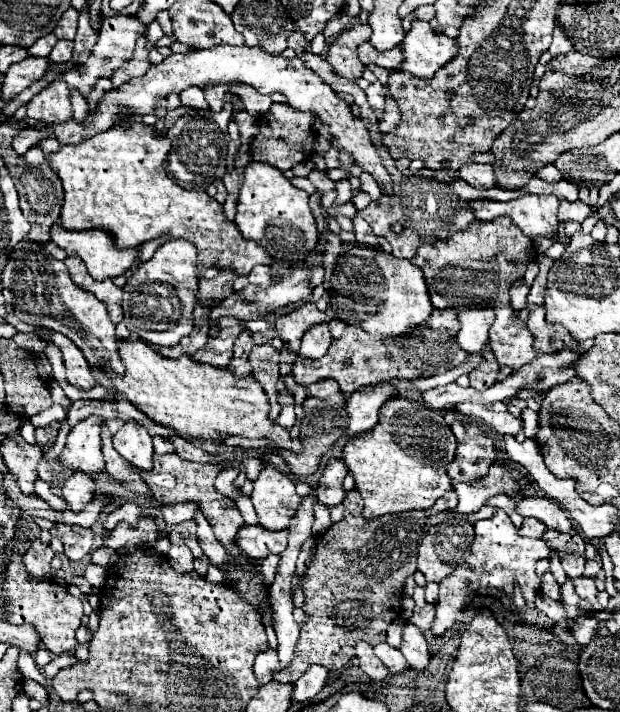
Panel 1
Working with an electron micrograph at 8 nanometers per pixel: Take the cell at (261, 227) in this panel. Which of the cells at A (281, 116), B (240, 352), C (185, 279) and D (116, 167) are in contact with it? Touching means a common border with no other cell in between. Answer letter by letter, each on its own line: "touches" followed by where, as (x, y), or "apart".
A: touches (269, 163)
B: apart
C: apart
D: touches (253, 241)

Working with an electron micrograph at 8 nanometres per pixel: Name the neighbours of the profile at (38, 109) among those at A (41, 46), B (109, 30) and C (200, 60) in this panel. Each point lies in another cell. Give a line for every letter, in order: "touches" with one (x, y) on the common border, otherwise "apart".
A: apart
B: touches (66, 84)
C: touches (61, 123)

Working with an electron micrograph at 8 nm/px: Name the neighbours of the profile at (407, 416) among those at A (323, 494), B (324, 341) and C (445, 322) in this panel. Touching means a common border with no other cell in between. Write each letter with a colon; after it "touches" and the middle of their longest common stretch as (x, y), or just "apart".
A: touches (345, 465)
B: apart
C: apart

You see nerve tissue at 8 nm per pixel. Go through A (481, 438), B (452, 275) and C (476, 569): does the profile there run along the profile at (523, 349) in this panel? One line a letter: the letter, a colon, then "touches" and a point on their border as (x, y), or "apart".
A: apart
B: touches (501, 304)
C: apart

